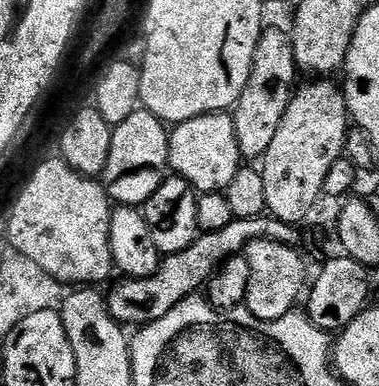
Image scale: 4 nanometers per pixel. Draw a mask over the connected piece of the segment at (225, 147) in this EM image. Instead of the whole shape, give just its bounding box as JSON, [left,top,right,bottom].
[169,112,244,192]

